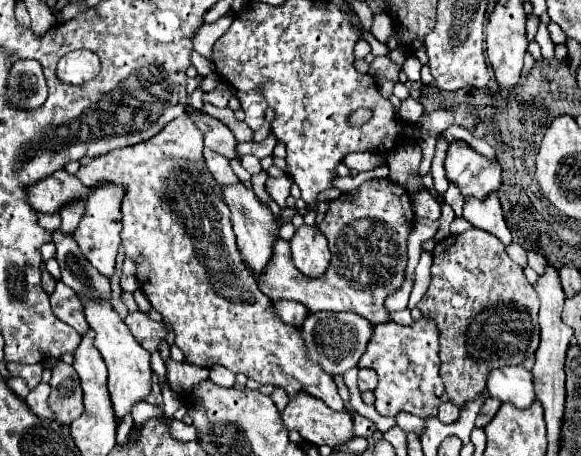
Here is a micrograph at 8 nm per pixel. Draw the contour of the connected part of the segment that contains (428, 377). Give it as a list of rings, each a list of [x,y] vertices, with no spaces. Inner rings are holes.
[[[422,318],[412,326],[400,326],[396,322],[374,326],[372,340],[358,366],[378,372],[374,408],[380,416],[396,416],[400,410],[420,418],[436,416],[440,402],[448,400],[444,382],[438,374],[438,328],[430,320]]]

